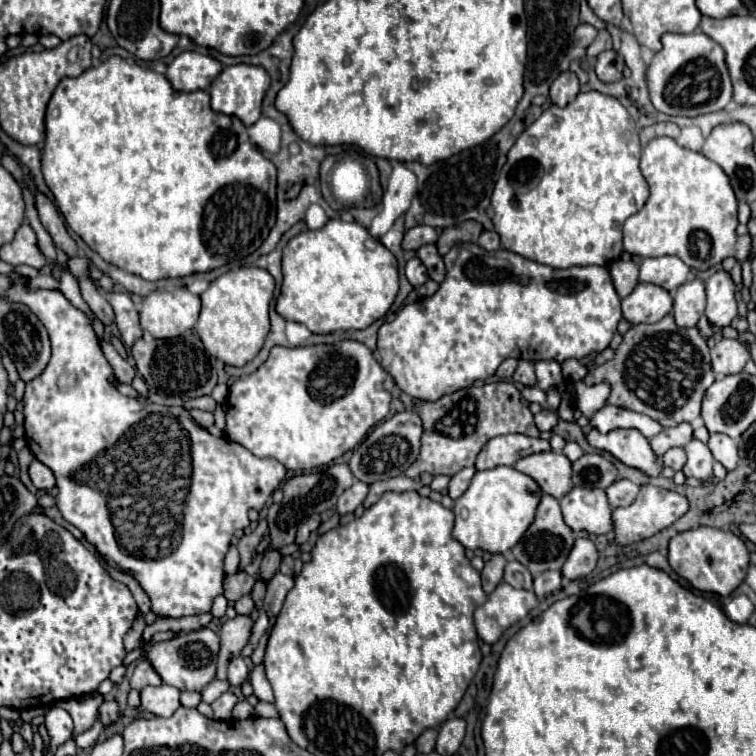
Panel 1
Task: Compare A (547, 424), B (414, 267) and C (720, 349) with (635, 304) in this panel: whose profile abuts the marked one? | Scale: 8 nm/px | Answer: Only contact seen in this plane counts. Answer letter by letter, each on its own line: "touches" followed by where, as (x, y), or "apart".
A: apart
B: apart
C: apart

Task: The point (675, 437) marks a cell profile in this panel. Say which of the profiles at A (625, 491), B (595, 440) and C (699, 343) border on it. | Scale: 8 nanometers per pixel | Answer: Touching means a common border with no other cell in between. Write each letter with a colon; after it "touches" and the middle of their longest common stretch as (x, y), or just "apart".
A: apart
B: touches (653, 450)
C: touches (676, 425)

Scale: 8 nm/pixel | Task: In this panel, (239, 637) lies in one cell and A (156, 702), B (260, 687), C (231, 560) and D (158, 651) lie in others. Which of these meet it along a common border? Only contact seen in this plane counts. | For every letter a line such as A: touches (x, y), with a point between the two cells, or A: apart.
A: apart
B: apart
C: apart
D: touches (217, 655)

